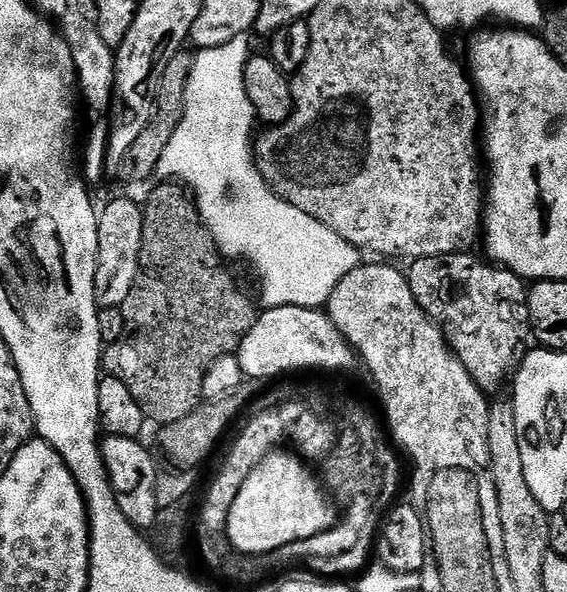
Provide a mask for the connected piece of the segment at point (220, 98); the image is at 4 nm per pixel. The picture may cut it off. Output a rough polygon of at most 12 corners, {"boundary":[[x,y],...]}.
{"boundary":[[247,35],[194,56],[158,178],[262,306],[322,308],[361,255],[253,154]]}

